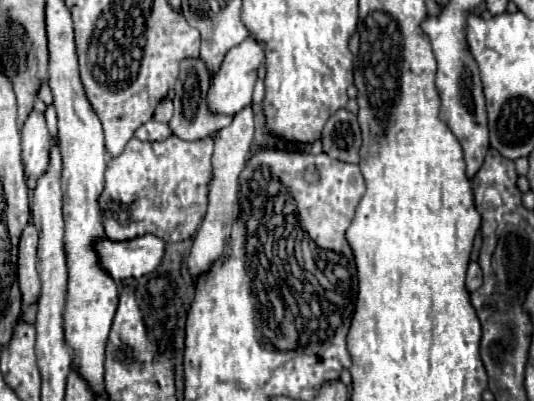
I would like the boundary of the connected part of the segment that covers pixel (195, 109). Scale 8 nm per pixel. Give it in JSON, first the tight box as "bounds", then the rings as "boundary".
{"bounds":[169,58,231,140],"boundary":[[[185,58],[179,66],[179,78],[175,84],[175,114],[171,118],[169,128],[175,136],[183,138],[183,140],[201,140],[203,136],[213,136],[215,132],[219,132],[219,128],[225,128],[231,118],[223,116],[223,114],[213,114],[207,108],[207,90],[211,84],[211,72],[207,70],[207,64],[201,58]]]}

